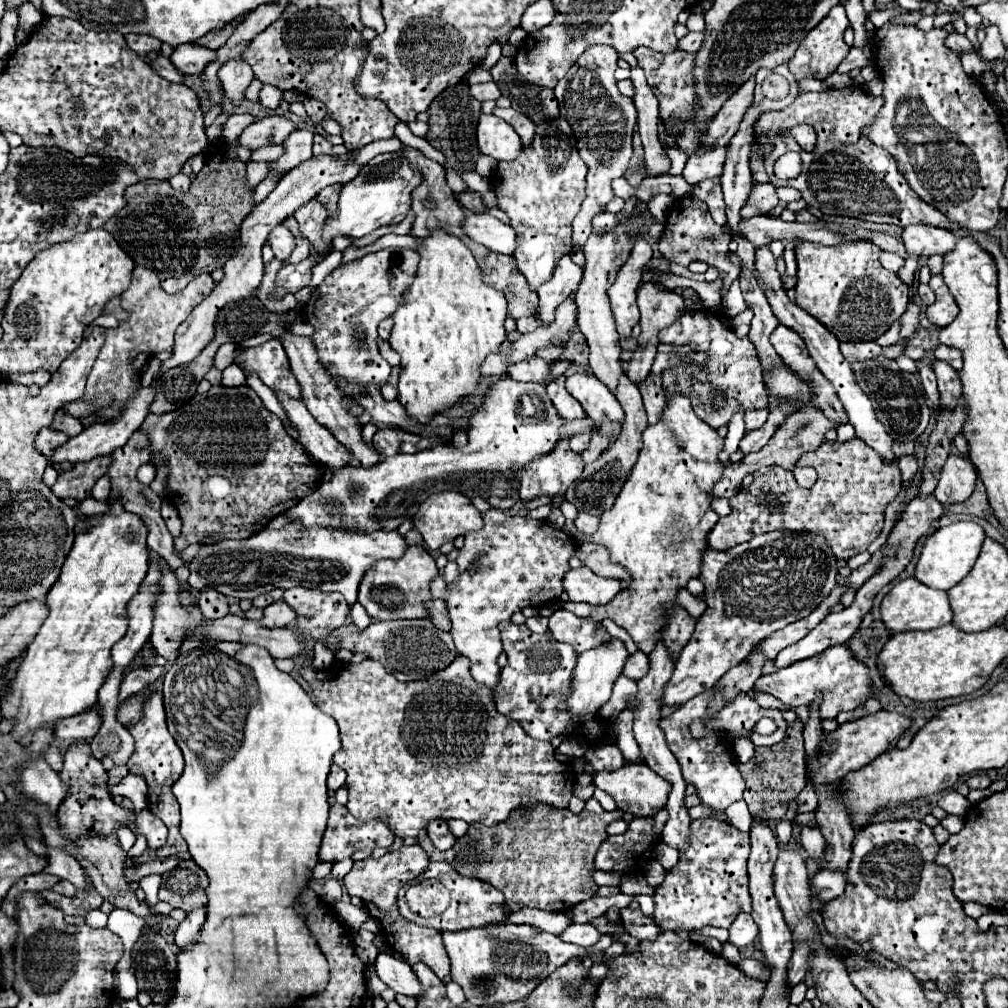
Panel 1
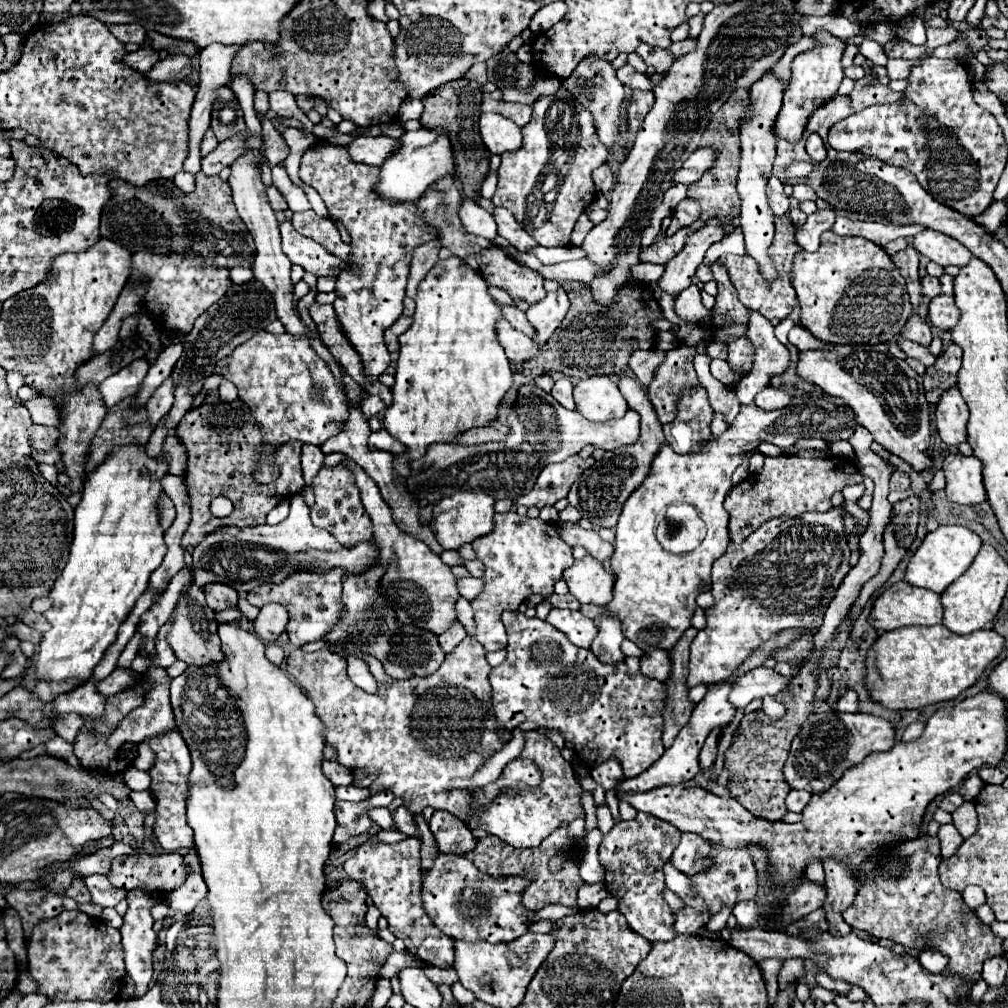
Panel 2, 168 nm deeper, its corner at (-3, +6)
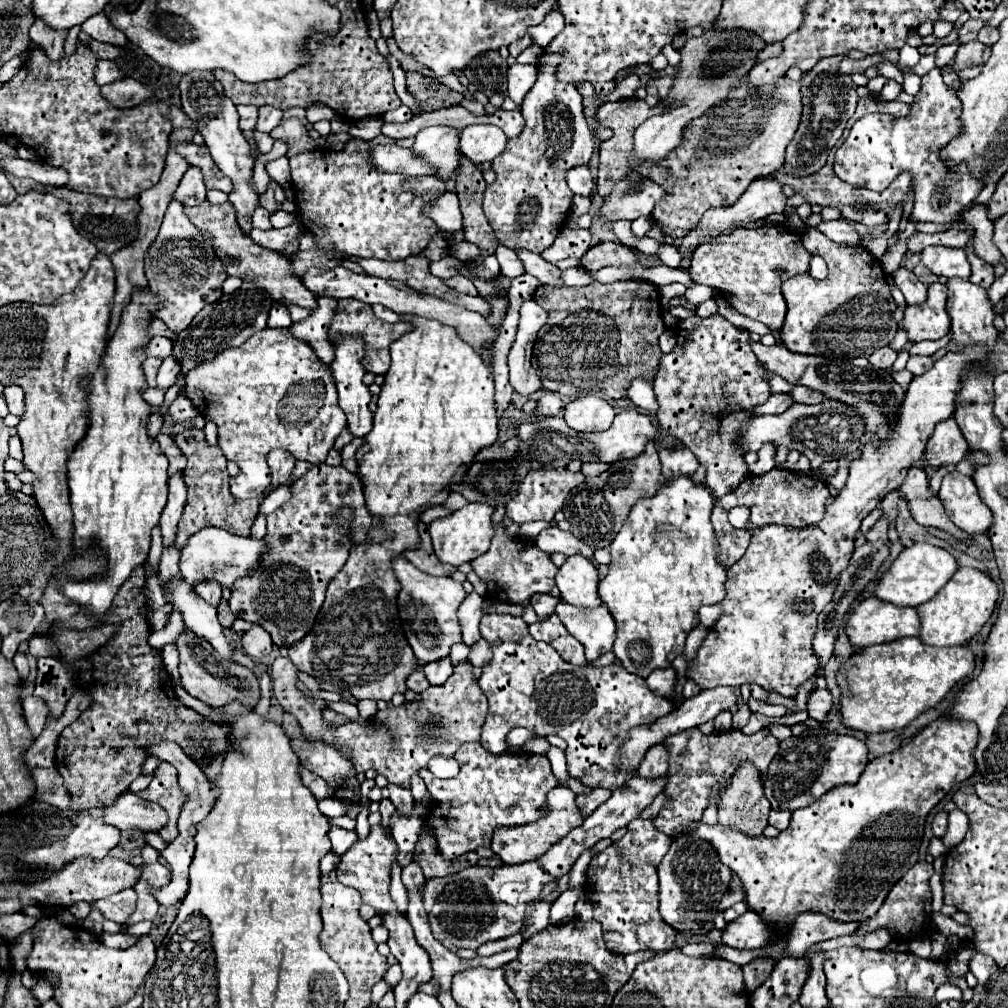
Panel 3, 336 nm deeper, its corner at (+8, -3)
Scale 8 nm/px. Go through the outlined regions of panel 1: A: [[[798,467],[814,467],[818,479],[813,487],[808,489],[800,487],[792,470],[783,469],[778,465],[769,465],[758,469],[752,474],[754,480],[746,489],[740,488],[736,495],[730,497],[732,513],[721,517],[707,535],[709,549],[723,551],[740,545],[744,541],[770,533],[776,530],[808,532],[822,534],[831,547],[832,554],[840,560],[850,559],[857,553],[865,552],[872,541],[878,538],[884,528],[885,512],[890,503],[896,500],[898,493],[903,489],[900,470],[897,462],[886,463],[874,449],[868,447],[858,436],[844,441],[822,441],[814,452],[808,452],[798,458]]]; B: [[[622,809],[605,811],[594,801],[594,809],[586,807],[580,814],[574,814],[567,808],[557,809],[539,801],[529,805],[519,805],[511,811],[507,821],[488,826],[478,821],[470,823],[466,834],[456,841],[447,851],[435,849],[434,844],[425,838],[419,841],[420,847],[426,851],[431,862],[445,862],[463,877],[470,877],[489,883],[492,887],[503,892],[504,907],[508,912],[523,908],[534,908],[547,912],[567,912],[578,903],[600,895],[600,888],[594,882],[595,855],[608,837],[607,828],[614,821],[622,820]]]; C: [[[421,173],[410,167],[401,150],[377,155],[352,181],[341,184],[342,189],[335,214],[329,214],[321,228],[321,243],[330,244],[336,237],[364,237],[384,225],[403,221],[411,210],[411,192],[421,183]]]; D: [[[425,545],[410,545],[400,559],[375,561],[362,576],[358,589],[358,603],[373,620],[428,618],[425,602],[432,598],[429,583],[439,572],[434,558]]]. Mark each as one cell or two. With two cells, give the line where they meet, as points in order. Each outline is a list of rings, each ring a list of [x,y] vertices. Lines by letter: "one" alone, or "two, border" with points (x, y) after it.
A: one
B: one
C: one
D: one

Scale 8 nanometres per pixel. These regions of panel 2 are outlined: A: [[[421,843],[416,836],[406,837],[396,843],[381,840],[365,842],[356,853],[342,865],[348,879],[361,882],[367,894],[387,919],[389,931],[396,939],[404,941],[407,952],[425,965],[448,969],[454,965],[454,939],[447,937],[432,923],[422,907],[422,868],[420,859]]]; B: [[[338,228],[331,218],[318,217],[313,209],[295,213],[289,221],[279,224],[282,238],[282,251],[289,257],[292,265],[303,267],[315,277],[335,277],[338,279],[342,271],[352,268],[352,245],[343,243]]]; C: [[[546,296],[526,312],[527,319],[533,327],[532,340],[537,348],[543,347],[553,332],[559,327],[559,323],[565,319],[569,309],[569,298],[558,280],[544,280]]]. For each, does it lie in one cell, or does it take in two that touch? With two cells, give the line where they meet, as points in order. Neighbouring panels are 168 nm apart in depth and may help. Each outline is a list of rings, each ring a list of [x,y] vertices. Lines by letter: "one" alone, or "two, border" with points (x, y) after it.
A: one
B: two, border (291, 222), (291, 225), (298, 232), (313, 238), (336, 256), (350, 262)
C: one

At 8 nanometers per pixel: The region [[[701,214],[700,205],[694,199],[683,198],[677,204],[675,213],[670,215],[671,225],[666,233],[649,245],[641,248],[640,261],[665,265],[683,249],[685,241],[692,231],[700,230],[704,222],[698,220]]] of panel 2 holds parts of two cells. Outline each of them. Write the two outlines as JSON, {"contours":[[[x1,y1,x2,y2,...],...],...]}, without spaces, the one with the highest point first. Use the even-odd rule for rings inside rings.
{"contours":[[[683,198,683,200,677,204,675,213,670,215,671,225,669,225,664,235,674,235,677,231,680,231,681,228,690,227,692,223,698,221,698,215,700,214,700,205,694,201,694,199]],[[698,220,692,223,690,227,681,228,674,235,661,235,649,247,641,248,640,261,643,261,643,263,667,264,683,249,689,234,692,234,692,231,700,230,702,226,704,226,704,222]]]}

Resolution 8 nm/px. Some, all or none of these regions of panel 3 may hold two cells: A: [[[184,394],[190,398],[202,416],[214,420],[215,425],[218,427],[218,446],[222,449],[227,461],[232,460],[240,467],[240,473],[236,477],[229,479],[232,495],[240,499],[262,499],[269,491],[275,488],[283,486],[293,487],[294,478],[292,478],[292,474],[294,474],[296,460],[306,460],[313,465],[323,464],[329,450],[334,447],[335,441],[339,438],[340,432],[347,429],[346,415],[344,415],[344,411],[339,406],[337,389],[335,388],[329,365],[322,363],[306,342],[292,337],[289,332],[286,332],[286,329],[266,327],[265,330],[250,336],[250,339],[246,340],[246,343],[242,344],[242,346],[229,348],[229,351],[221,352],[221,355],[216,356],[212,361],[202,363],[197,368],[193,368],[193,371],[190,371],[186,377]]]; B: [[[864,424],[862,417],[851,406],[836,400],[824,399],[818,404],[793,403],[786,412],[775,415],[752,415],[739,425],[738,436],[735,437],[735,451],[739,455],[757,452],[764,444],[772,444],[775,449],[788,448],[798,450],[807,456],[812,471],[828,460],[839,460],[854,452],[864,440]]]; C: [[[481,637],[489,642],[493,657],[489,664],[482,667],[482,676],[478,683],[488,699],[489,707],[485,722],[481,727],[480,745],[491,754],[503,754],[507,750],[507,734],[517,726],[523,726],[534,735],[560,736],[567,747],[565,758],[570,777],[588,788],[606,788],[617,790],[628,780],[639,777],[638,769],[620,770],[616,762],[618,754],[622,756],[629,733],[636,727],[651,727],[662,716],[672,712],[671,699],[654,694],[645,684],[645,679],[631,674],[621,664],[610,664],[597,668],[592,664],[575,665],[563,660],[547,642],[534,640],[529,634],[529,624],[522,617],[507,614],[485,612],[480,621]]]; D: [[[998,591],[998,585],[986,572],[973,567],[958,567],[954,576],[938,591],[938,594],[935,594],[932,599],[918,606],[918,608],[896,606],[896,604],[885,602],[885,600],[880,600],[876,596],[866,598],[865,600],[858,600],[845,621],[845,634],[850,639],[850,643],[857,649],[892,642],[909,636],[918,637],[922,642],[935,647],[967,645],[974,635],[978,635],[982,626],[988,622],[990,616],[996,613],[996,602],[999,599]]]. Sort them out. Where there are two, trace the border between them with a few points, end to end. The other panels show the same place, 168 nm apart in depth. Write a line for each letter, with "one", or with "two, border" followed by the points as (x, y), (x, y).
A: two, border (296, 459), (286, 449), (280, 448), (274, 448), (266, 455), (270, 470), (269, 490)
B: one
C: one
D: two, border (917, 608), (920, 623), (917, 636)

